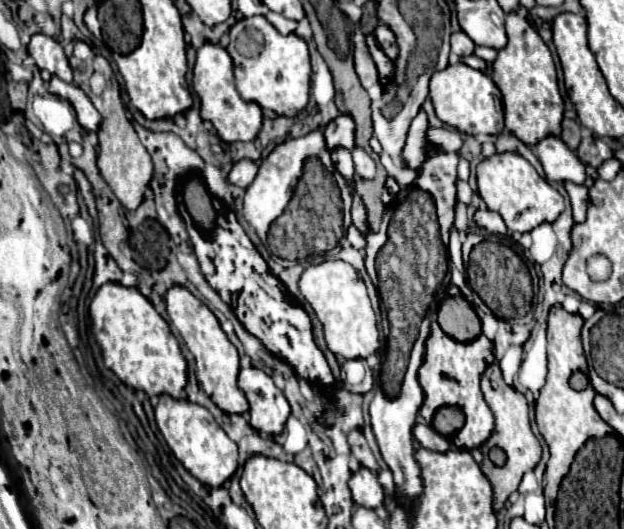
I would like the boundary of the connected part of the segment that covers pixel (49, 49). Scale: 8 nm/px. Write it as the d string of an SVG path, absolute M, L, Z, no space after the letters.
M34 34L28 44L28 52L40 70L48 70L64 82L72 82L72 68L58 40L44 34Z

